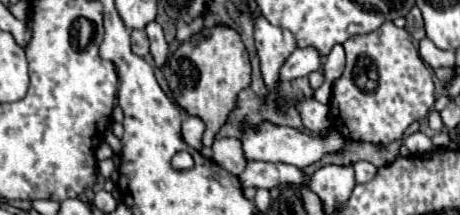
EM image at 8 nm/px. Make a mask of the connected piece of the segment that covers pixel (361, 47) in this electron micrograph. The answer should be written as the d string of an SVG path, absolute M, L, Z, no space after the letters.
M386 21L380 29L354 35L344 41L346 65L342 75L332 85L330 97L330 123L332 127L348 141L372 141L372 143L388 143L400 139L412 121L420 121L428 115L430 107L434 107L434 81L428 65L422 61L418 49L412 45L410 35L396 27L392 21Z

